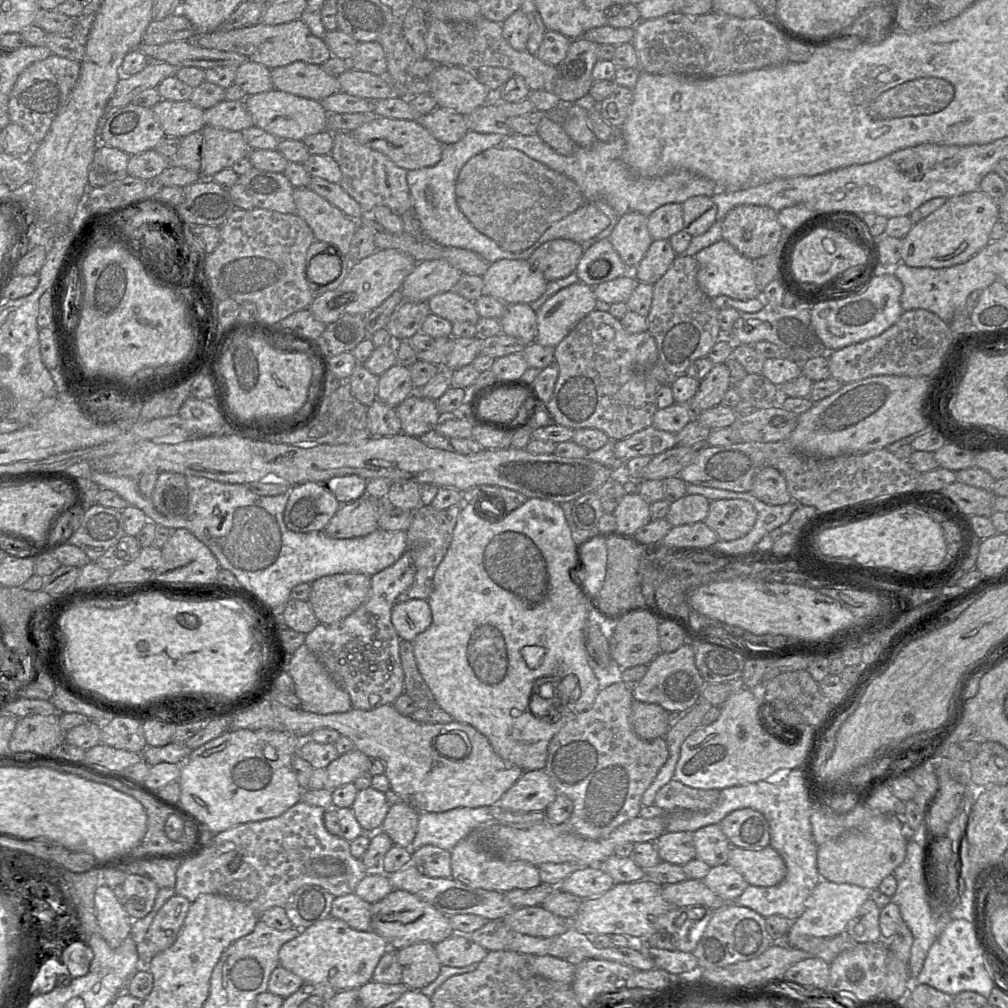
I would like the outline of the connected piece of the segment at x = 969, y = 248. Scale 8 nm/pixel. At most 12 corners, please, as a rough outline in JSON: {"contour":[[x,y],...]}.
{"contour":[[948,198],[902,238],[901,262],[964,263],[991,241],[997,201]]}

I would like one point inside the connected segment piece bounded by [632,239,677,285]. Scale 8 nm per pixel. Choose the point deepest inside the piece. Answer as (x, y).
(660, 255)

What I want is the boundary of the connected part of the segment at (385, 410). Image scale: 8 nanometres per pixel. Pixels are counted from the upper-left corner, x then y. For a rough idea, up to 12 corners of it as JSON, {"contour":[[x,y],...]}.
{"contour":[[376,399],[367,409],[372,436],[402,433],[396,407]]}

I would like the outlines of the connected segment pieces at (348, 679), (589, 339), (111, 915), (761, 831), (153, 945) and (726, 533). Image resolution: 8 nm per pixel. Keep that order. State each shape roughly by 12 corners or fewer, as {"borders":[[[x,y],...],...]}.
{"borders":[[[406,550],[367,599],[304,644],[373,710],[404,693],[396,598],[414,581]],[[594,309],[554,348],[557,424],[653,424],[649,331]],[[106,884],[96,888],[98,932],[111,948],[131,933],[131,917]],[[752,808],[719,825],[732,847],[770,846],[769,824]],[[175,894],[136,944],[149,961],[176,940],[191,902]],[[716,499],[704,522],[719,540],[748,534],[757,519],[743,499]]]}

